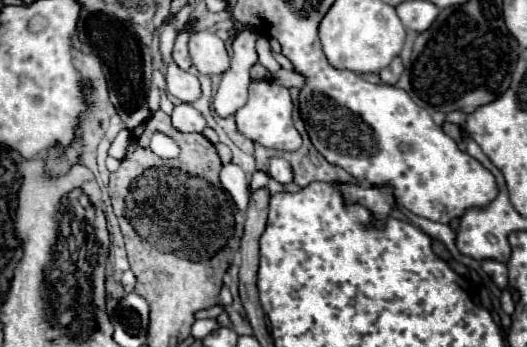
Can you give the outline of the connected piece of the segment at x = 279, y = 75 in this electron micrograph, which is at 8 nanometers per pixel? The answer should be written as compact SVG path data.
M278 70L276 74L272 74L272 78L274 78L274 82L280 82L282 86L288 86L288 88L292 88L292 86L300 88L306 84L306 78L296 70Z

